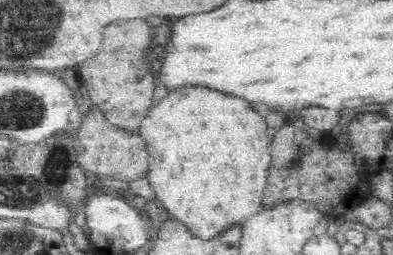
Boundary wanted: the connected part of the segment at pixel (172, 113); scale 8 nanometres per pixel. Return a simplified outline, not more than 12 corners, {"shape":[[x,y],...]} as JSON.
{"shape":[[183,87],[139,134],[165,216],[213,239],[261,209],[245,99]]}

